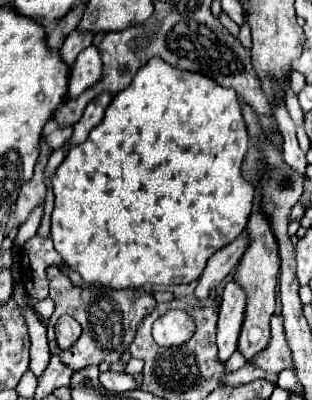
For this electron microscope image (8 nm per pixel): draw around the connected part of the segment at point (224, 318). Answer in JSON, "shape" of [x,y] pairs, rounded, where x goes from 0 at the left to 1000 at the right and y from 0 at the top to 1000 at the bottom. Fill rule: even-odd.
{"shape":[[[737,698],[718,713],[712,733],[712,768],[699,788],[699,893],[724,903],[756,878],[756,848],[769,843],[776,808],[782,808],[782,723],[756,708],[756,698]]]}

